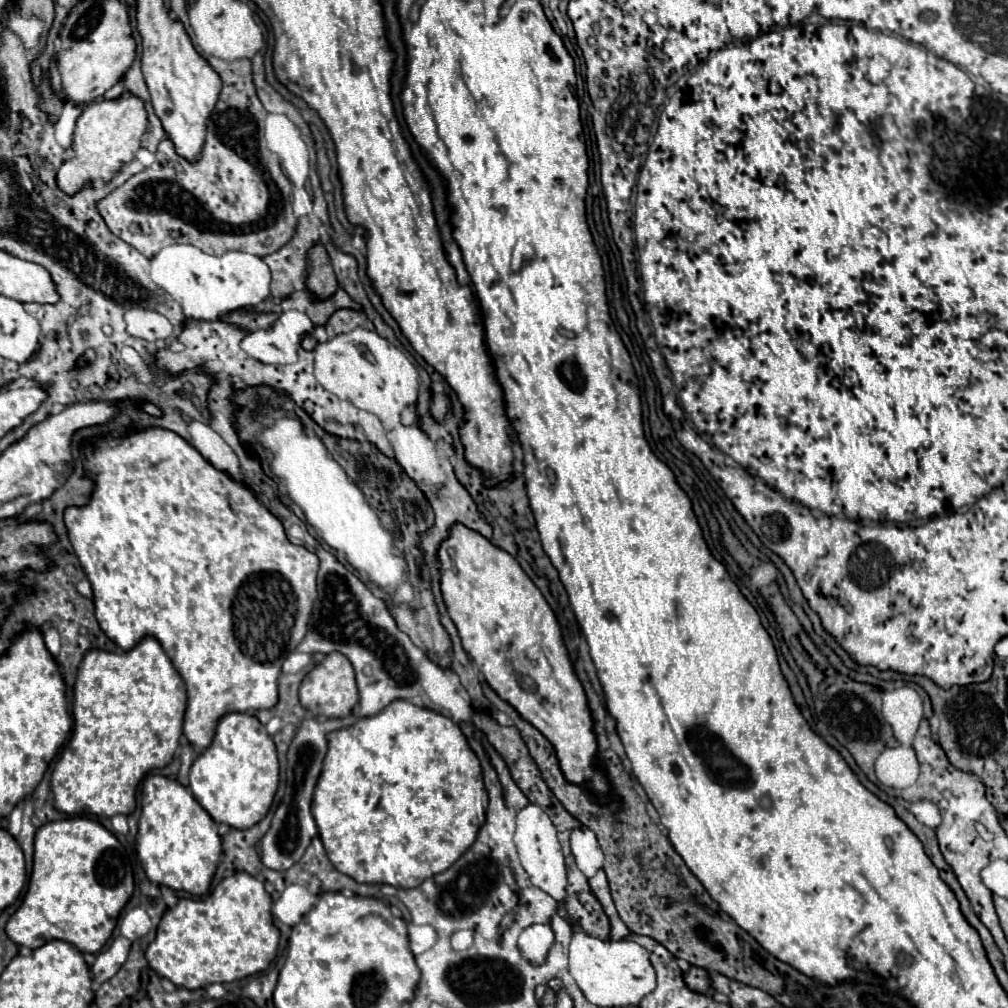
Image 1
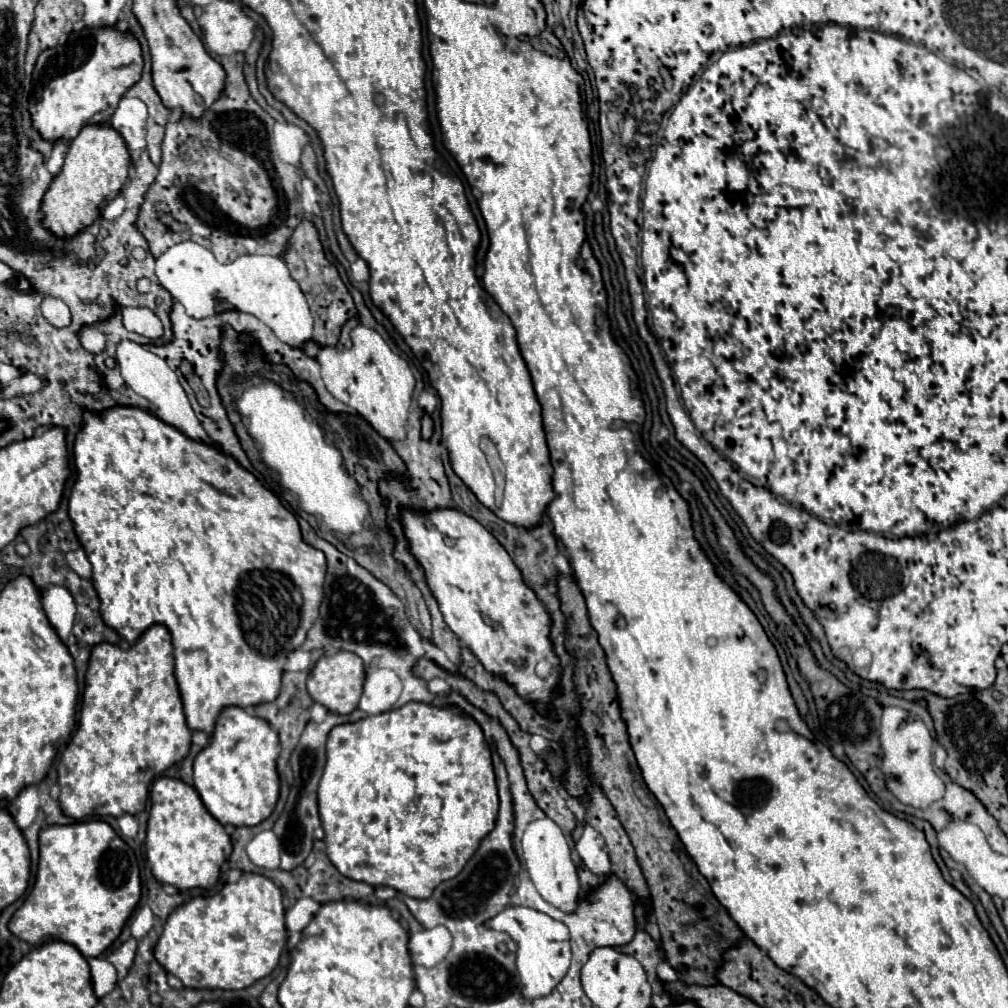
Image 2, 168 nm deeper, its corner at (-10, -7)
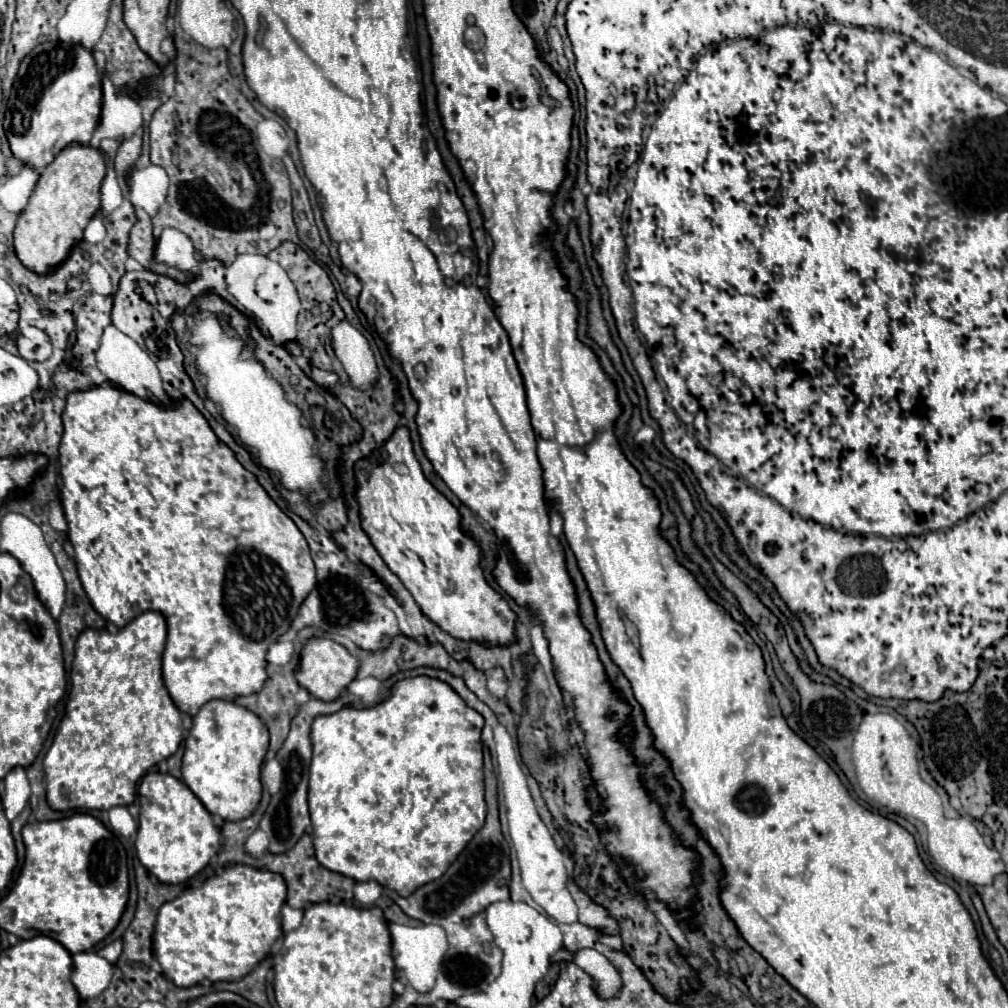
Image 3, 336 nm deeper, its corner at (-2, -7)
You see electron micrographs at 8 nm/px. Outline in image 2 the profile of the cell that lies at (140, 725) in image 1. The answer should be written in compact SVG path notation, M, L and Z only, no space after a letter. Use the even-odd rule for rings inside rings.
M152 624L128 650L108 642L96 644L88 662L78 730L72 734L58 764L62 812L74 820L104 816L118 818L122 814L142 812L152 780L188 754L190 738L192 730L186 724L182 698L174 678L172 638L168 628Z

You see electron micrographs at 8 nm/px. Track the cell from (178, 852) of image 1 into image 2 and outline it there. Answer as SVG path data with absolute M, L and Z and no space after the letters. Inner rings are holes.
M160 776L154 780L150 788L150 818L148 818L148 830L146 830L146 858L152 868L152 874L162 884L172 884L178 890L190 890L190 888L212 888L220 876L220 864L232 854L232 842L226 834L224 826L206 810L204 802L200 800L198 792L184 784L182 780Z

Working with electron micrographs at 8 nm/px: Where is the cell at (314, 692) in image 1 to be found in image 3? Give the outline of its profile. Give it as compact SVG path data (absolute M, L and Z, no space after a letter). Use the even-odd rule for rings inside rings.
M312 638L302 650L300 656L300 668L296 670L296 680L302 688L306 688L314 698L332 702L340 698L340 694L346 690L346 686L356 678L358 672L358 660L342 646L332 640L324 638Z

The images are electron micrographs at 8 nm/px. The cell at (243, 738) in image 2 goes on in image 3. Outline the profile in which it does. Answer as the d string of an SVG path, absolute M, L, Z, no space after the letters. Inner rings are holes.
M230 700L206 702L192 718L192 724L184 746L182 780L210 814L232 822L248 818L262 798L260 766L268 752L266 726L256 714Z

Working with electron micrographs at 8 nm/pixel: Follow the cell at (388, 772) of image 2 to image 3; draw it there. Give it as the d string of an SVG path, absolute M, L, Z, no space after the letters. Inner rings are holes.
M426 676L402 680L394 686L394 694L372 708L344 708L330 716L318 716L312 724L312 766L310 766L310 788L308 788L308 804L310 804L310 820L312 820L312 840L316 848L316 858L324 868L332 872L340 872L356 882L374 880L390 890L396 890L400 896L410 896L420 886L440 878L448 866L458 858L458 854L472 840L474 832L484 826L486 818L486 802L484 802L484 774L482 774L482 742L480 732L484 726L484 718L466 706L466 702L444 682L432 680Z

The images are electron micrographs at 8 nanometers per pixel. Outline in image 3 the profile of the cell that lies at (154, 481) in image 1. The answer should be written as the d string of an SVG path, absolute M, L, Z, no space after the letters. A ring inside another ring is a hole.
M102 384L86 392L72 392L66 400L66 410L62 414L64 436L60 440L60 476L62 476L62 508L68 522L68 540L74 546L76 566L82 586L94 606L94 610L116 628L124 628L136 616L146 610L156 610L166 618L168 638L162 660L164 684L170 692L174 704L188 716L194 716L200 706L212 698L234 700L238 696L250 696L262 690L266 674L266 652L282 634L290 630L290 622L296 618L300 604L308 598L308 592L316 586L316 570L310 558L310 548L296 528L296 524L276 506L276 502L264 492L256 476L248 472L234 456L234 452L216 438L206 418L194 408L192 402L182 400L174 406L158 406L138 396L118 390L116 386Z

